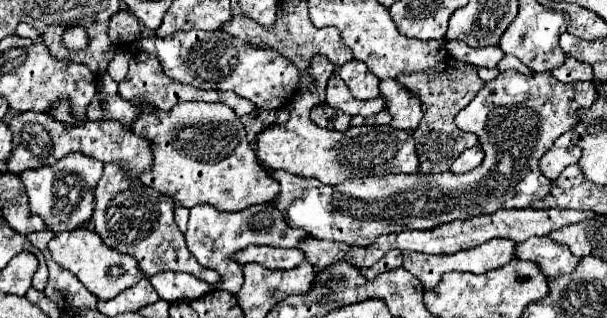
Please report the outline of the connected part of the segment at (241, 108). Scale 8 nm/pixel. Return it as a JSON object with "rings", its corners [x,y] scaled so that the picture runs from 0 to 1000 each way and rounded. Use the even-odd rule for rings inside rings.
{"rings":[[[227,160],[217,192],[214,192],[214,223],[208,236],[208,248],[198,261],[198,280],[194,280],[198,305],[217,318],[217,324],[231,324],[231,330],[250,330],[254,343],[283,343],[290,324],[297,318],[339,318],[339,324],[372,324],[376,336],[386,343],[386,355],[392,368],[418,349],[418,330],[409,318],[409,311],[399,311],[395,299],[382,292],[382,286],[333,286],[333,280],[320,280],[316,267],[303,267],[303,261],[293,261],[280,242],[270,236],[267,223],[267,204],[260,198],[257,173],[250,167],[237,167],[237,160]]]}

